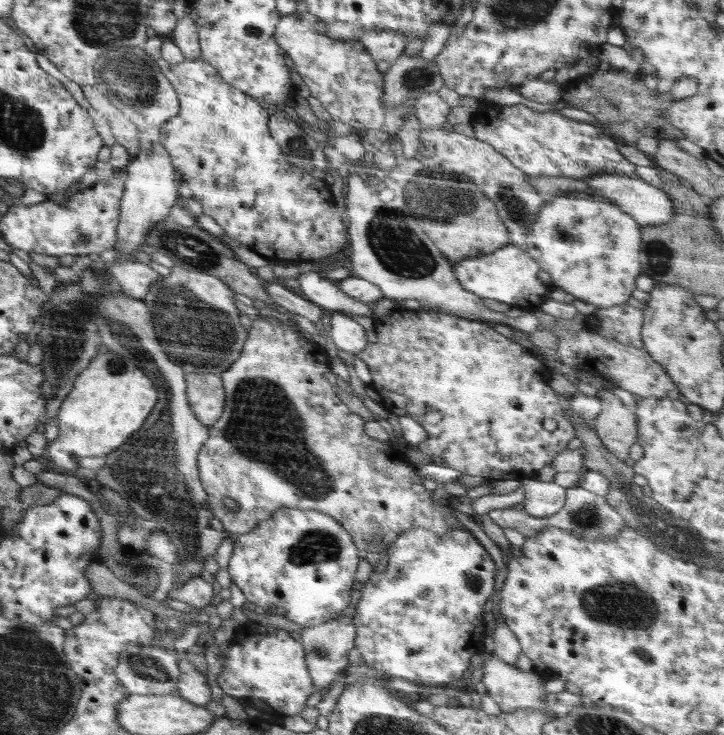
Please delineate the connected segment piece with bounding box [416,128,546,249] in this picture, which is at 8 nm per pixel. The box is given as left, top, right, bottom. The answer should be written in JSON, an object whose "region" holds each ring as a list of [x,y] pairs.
{"region":[[[444,128],[437,130],[422,129],[416,156],[422,156],[430,162],[429,167],[437,172],[457,172],[473,180],[477,187],[494,202],[500,220],[509,232],[510,244],[526,248],[528,228],[536,222],[540,208],[546,200],[528,183],[527,174],[516,168],[502,153],[488,143],[480,142],[476,137],[464,136],[463,132],[447,132]]]}

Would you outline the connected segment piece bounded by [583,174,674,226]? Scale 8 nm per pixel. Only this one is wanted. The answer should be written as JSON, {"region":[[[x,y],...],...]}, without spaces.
{"region":[[[598,174],[598,176],[584,178],[583,180],[588,183],[589,188],[592,188],[593,193],[621,207],[626,214],[629,214],[641,226],[668,224],[674,218],[674,203],[670,199],[670,195],[660,187],[655,187],[638,176]]]}

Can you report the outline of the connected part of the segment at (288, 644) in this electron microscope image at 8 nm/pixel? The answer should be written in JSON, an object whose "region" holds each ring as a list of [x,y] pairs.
{"region":[[[266,630],[244,636],[242,642],[232,641],[223,654],[222,670],[216,678],[223,692],[246,703],[260,700],[267,712],[279,711],[286,716],[301,713],[306,700],[316,691],[306,666],[304,648],[286,630]]]}

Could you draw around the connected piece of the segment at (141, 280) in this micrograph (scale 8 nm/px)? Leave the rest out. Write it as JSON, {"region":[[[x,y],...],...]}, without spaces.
{"region":[[[130,260],[108,263],[108,273],[124,288],[125,295],[135,299],[143,299],[152,283],[162,277],[149,265]]]}

